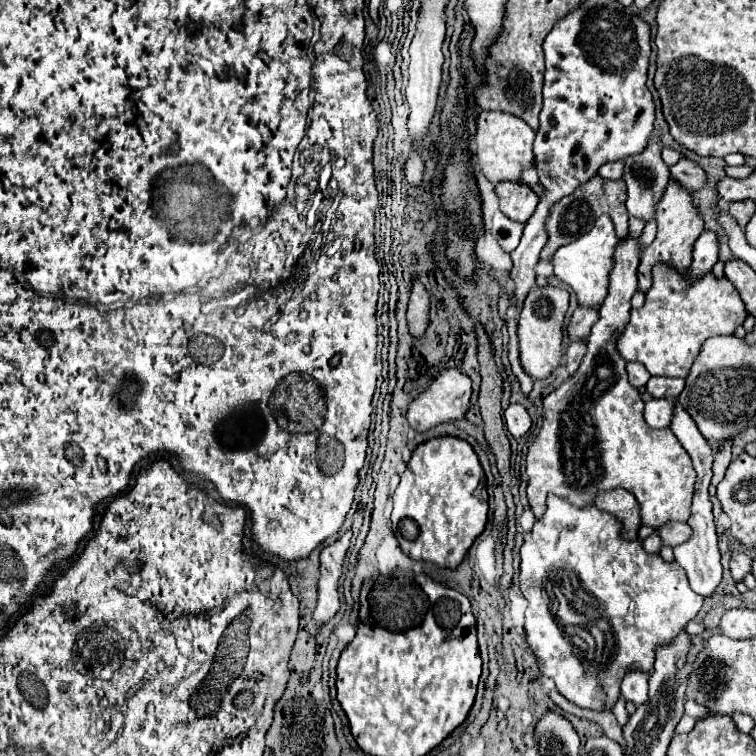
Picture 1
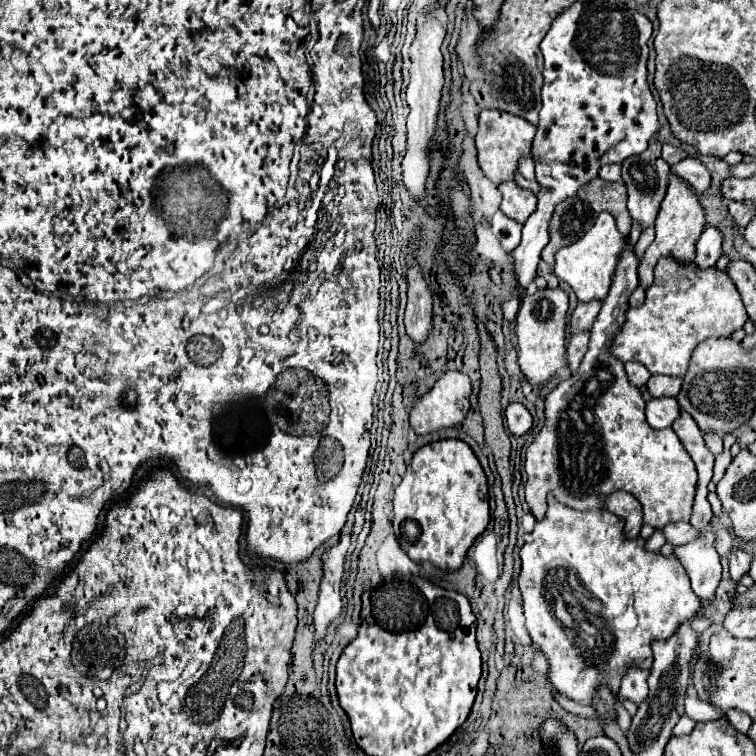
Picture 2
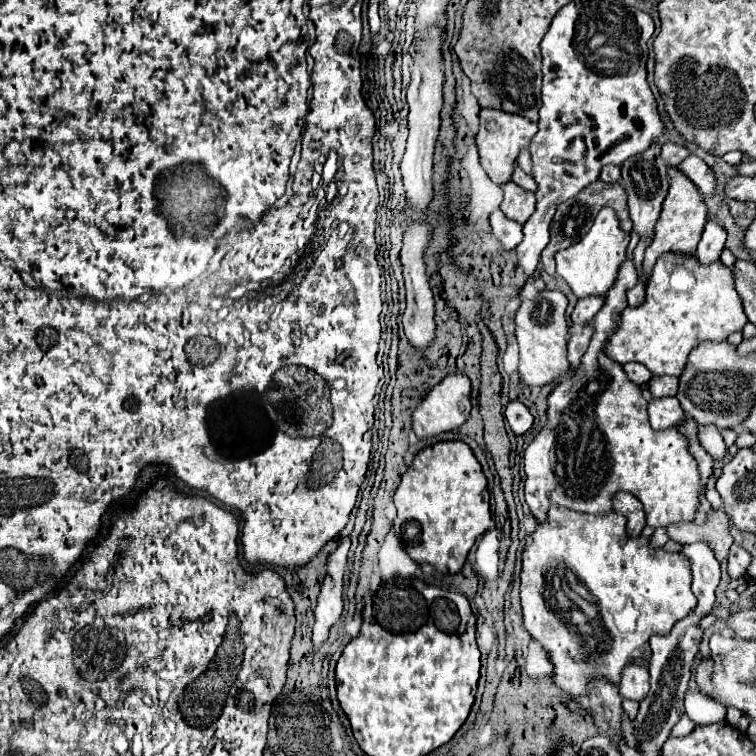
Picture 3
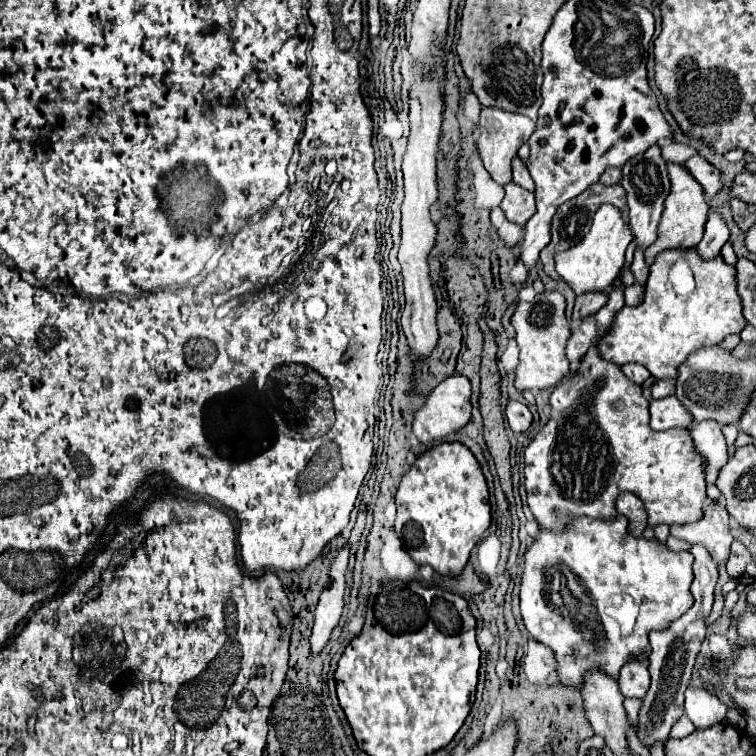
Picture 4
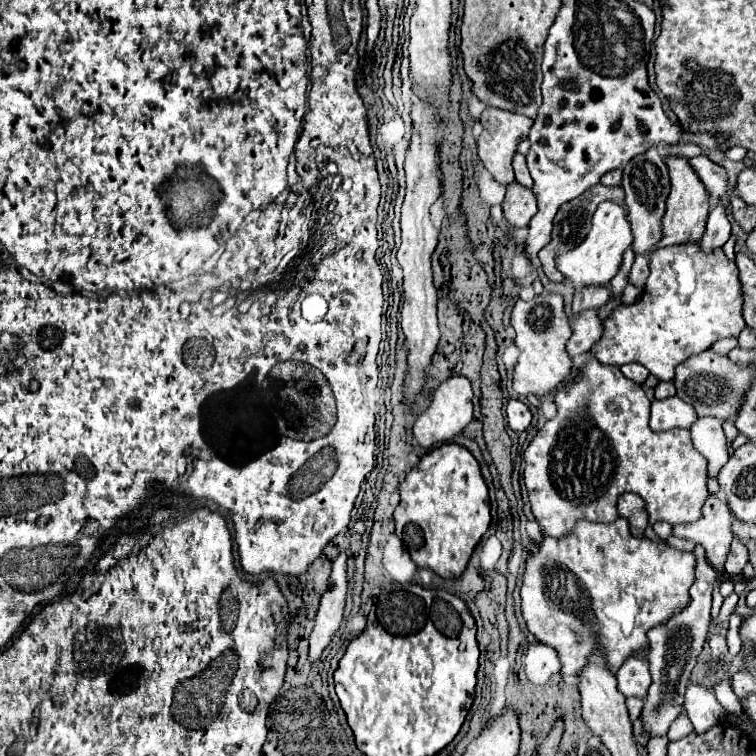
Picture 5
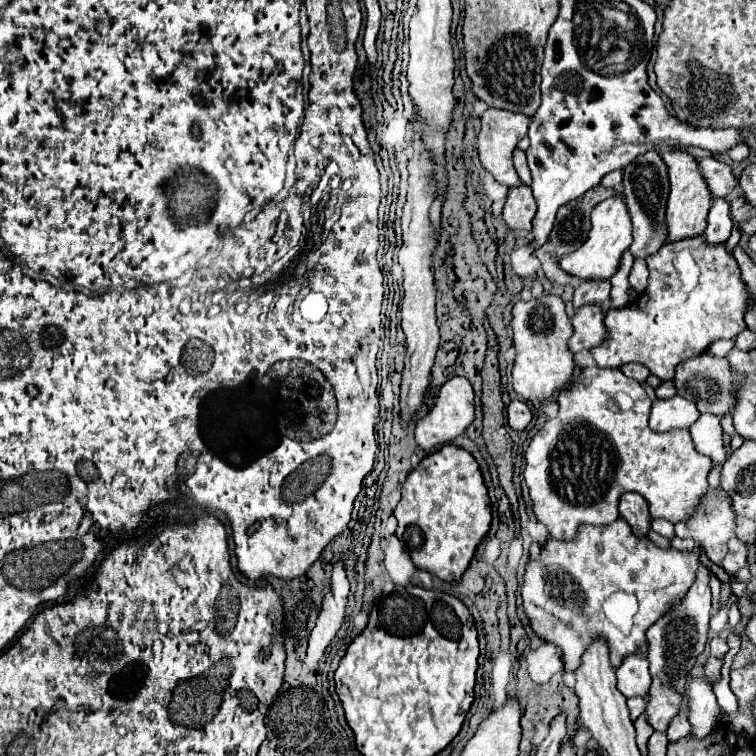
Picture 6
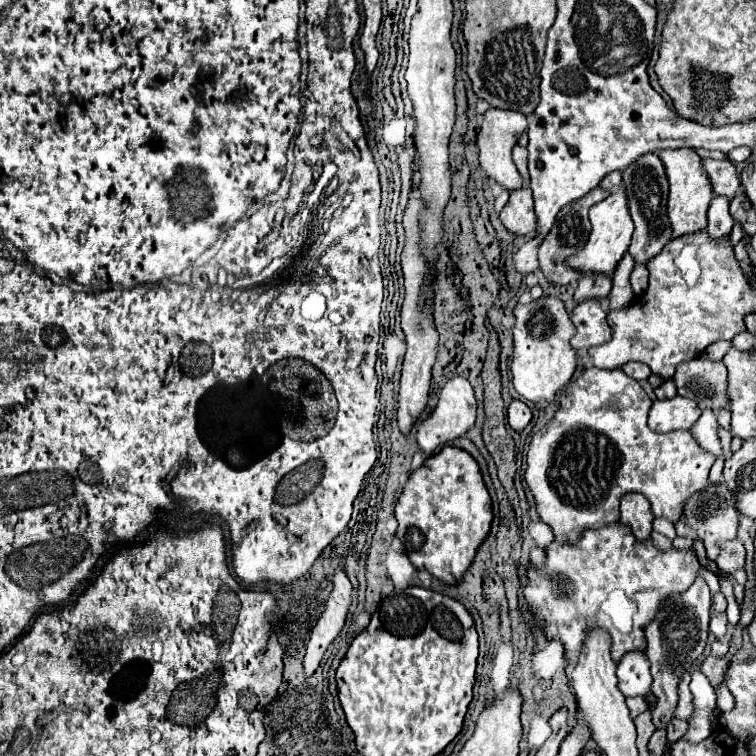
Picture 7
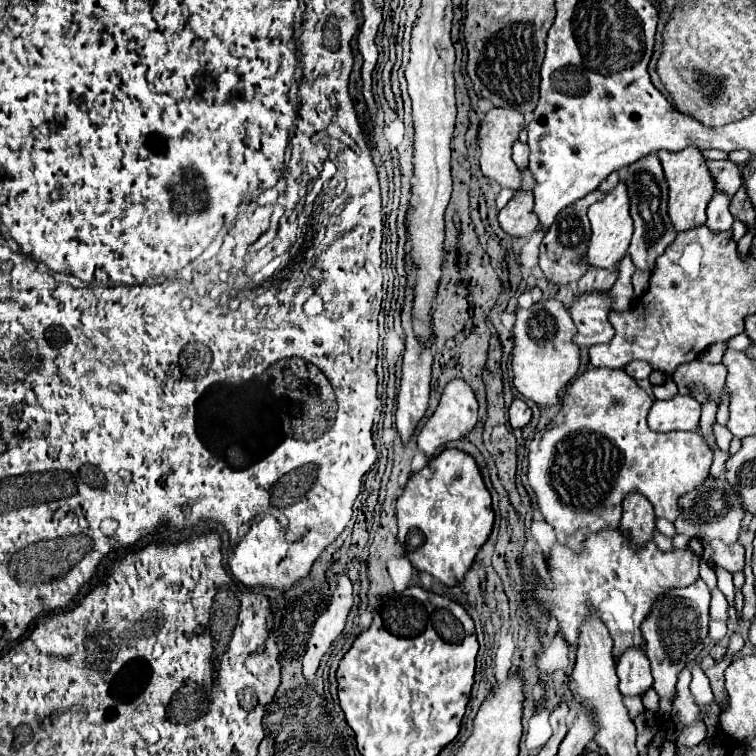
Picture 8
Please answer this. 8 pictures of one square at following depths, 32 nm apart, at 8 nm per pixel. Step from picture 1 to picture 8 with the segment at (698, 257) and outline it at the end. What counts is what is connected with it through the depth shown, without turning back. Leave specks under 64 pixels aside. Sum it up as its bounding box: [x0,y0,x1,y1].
[706,190,734,232]

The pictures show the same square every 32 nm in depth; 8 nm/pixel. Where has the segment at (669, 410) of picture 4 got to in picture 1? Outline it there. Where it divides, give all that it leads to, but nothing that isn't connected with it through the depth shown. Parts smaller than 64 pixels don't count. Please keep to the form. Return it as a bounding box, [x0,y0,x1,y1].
[644,398,676,428]

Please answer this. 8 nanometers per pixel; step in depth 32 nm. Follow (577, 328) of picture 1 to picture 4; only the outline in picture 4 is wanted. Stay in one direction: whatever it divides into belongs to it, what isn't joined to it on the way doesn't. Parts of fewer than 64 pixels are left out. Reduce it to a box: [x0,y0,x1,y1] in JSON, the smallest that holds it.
[572,292,608,322]

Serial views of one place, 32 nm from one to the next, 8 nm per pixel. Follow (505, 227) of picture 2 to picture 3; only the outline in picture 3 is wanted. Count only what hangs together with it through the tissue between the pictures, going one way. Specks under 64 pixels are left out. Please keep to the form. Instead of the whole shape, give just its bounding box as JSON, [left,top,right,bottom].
[490,210,522,250]

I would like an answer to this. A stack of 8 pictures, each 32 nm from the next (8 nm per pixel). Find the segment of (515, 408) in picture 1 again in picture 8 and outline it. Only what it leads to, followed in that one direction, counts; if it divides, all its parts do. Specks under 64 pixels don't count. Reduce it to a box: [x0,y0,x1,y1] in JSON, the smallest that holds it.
[510,398,532,428]

